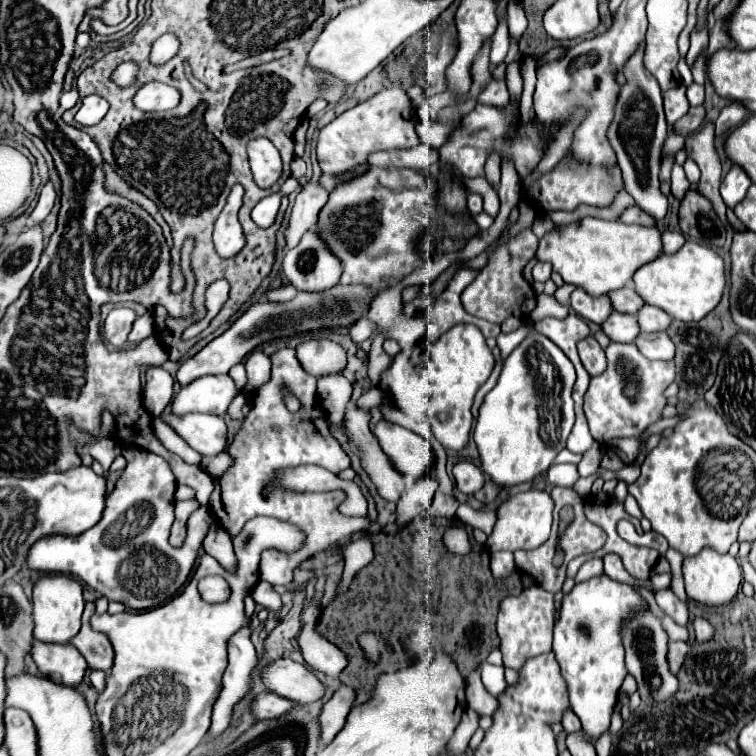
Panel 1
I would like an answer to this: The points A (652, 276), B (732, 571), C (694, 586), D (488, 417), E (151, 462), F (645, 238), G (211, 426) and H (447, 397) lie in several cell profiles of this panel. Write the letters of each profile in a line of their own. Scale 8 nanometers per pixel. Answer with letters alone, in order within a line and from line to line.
A
B C
D
E
F
G
H

